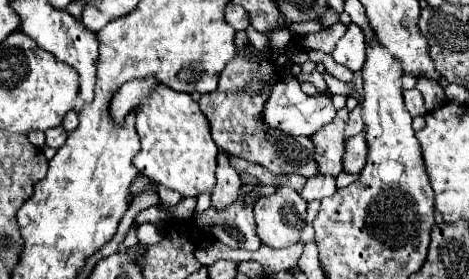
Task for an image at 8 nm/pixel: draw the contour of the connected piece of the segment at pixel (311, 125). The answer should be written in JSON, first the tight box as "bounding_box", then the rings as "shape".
{"bounding_box":[261,78,337,136],"shape":[[[281,78],[281,82],[277,82],[277,86],[273,86],[269,100],[265,102],[265,110],[261,114],[261,120],[265,122],[265,126],[279,130],[287,136],[311,136],[319,128],[329,124],[335,118],[335,114],[337,114],[337,110],[333,108],[331,98],[327,98],[325,94],[307,96],[299,88],[299,82],[295,78]]]}

